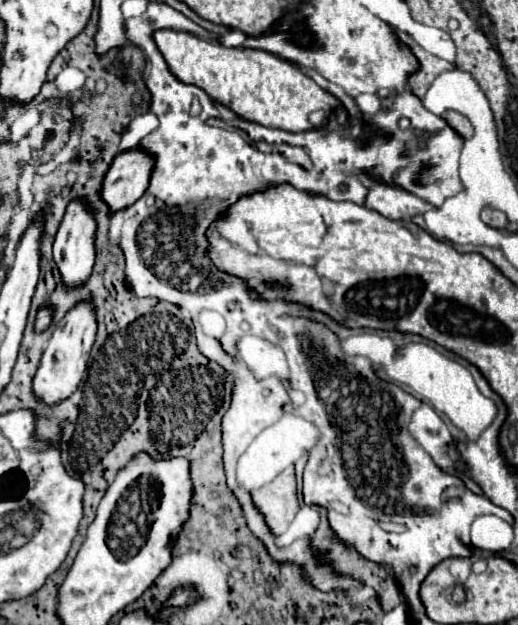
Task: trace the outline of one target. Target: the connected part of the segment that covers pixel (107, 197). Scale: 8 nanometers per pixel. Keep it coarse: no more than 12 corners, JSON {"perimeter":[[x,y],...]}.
{"perimeter":[[141,148],[119,152],[103,182],[111,212],[137,202],[155,158]]}

